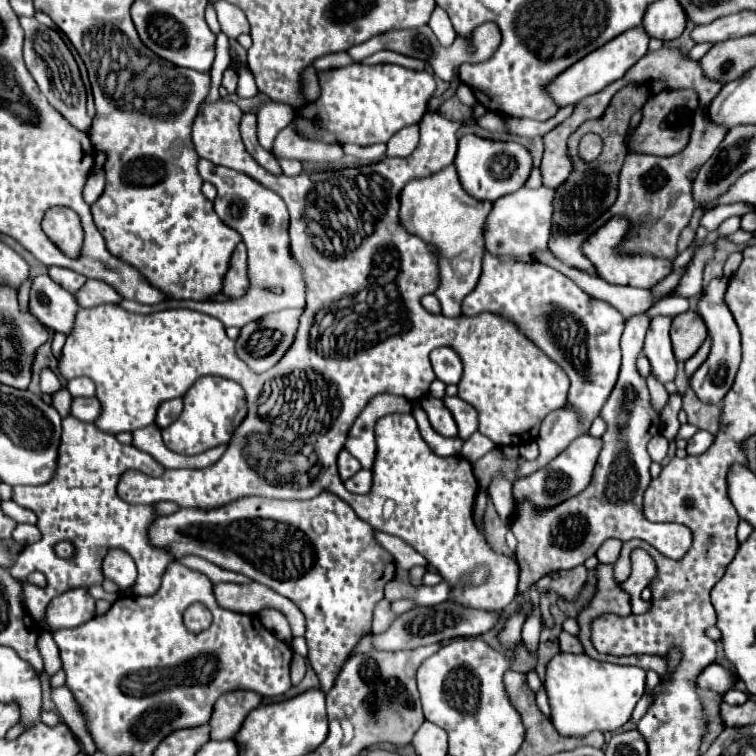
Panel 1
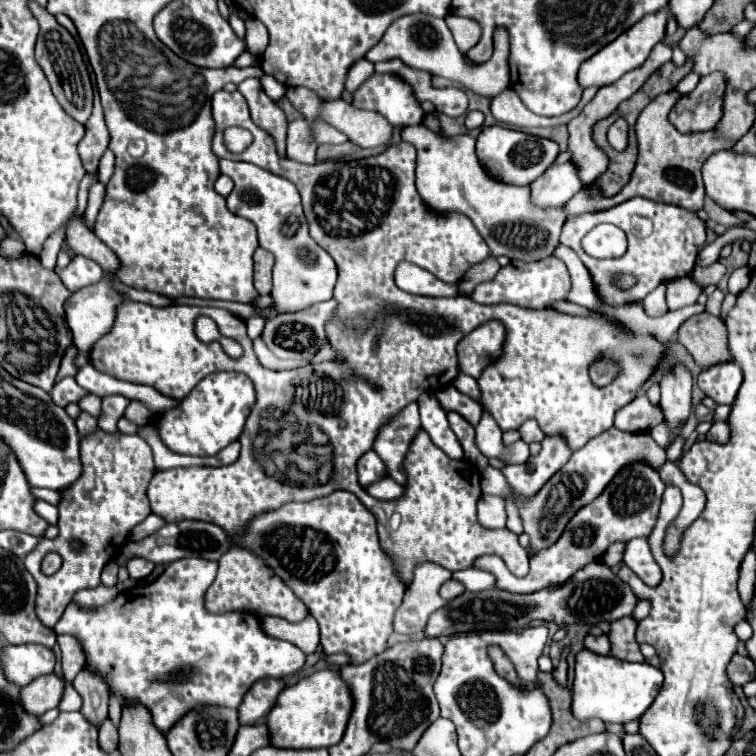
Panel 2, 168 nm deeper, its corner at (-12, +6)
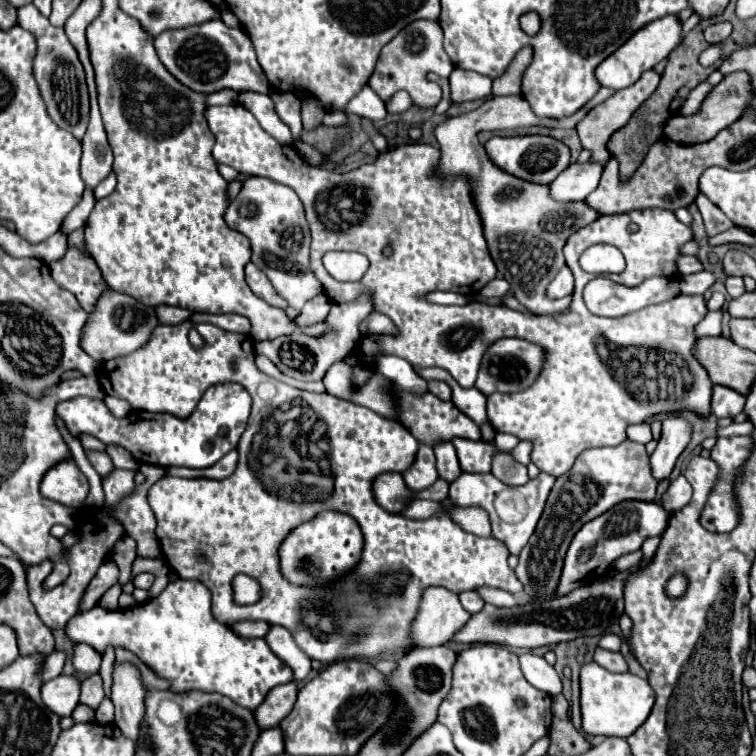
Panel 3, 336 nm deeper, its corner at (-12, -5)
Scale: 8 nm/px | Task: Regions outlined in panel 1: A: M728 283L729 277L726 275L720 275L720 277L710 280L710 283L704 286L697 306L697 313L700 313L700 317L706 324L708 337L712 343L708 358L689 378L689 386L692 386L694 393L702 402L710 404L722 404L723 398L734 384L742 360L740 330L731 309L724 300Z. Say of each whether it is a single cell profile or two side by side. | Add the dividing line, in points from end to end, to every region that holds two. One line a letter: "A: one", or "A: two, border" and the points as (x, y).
A: one

